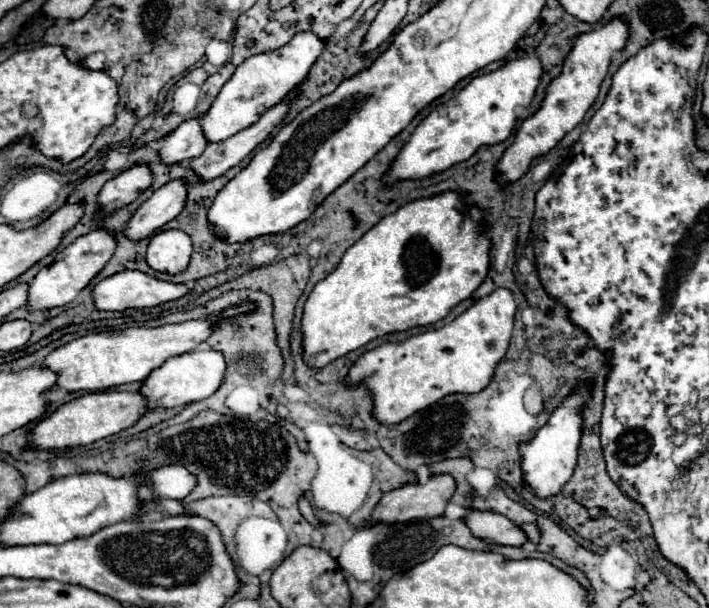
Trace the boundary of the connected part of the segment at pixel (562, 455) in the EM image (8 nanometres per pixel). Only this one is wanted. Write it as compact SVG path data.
M582 384L572 396L568 396L550 416L548 424L544 424L536 436L528 442L520 444L520 456L522 456L522 480L526 480L526 486L534 492L534 496L546 500L546 496L556 496L564 488L564 484L570 480L576 458L578 458L578 444L580 444L580 426L582 416L580 408L584 406L584 400L588 398L588 384Z

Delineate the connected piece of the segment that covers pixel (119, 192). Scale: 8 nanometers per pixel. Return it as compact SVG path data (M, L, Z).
M134 164L132 168L120 172L112 180L104 184L100 190L98 202L106 214L114 212L116 208L122 208L138 198L140 192L144 192L152 184L152 168L150 164Z

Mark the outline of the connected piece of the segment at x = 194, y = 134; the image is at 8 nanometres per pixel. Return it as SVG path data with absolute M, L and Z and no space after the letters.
M188 118L174 132L168 134L164 146L160 148L160 156L166 164L192 160L204 152L206 144L208 140L206 136L202 136L200 118Z

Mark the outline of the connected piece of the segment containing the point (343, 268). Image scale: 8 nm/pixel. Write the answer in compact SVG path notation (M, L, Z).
M458 192L410 202L390 216L384 216L356 244L352 244L334 272L320 280L304 302L300 322L302 356L310 368L324 368L332 360L362 348L370 340L392 332L406 332L416 326L428 326L442 320L456 304L466 300L486 278L490 266L490 240L484 236L484 226L476 224L482 214L470 212L470 226L462 228L462 200Z

